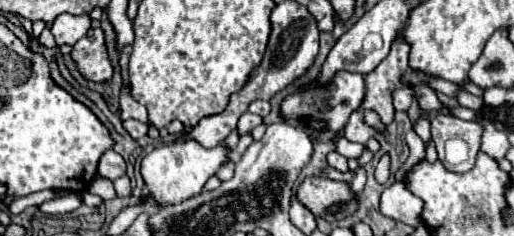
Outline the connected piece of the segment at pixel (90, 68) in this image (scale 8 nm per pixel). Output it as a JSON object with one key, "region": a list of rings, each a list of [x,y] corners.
{"region":[[[91,28],[85,38],[81,38],[73,50],[71,58],[83,78],[91,82],[109,82],[113,78],[113,64],[107,54],[105,32],[101,28]]]}

